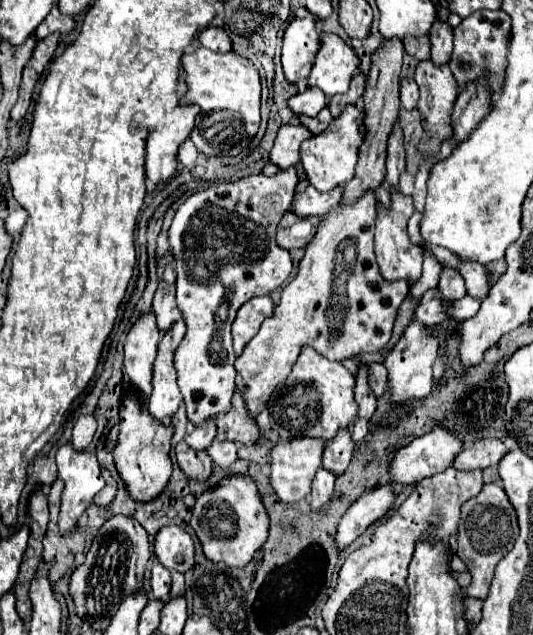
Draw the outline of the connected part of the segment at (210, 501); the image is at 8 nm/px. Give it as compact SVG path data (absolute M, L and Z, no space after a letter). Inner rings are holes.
M230 475L230 477L224 477L216 487L206 489L196 499L196 505L192 509L190 527L194 529L196 537L200 539L202 549L204 549L204 555L210 561L214 561L214 563L224 561L228 567L244 567L244 565L248 565L250 559L252 559L252 555L260 549L260 545L268 537L268 513L264 509L264 503L262 503L262 497L260 497L260 491L258 491L256 483L250 477L246 477L246 475Z

